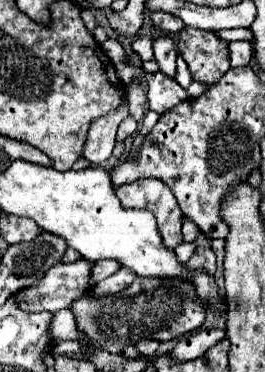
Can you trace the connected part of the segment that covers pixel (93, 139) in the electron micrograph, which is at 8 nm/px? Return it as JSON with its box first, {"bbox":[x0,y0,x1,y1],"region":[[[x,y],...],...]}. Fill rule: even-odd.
{"bbox":[83,94,129,166],"region":[[[125,94],[123,104],[115,112],[109,112],[107,116],[101,116],[95,122],[91,122],[85,150],[83,150],[83,158],[87,158],[95,166],[107,162],[107,158],[111,156],[113,146],[115,146],[117,126],[127,116],[129,116],[129,108],[127,108],[127,94]]]}

